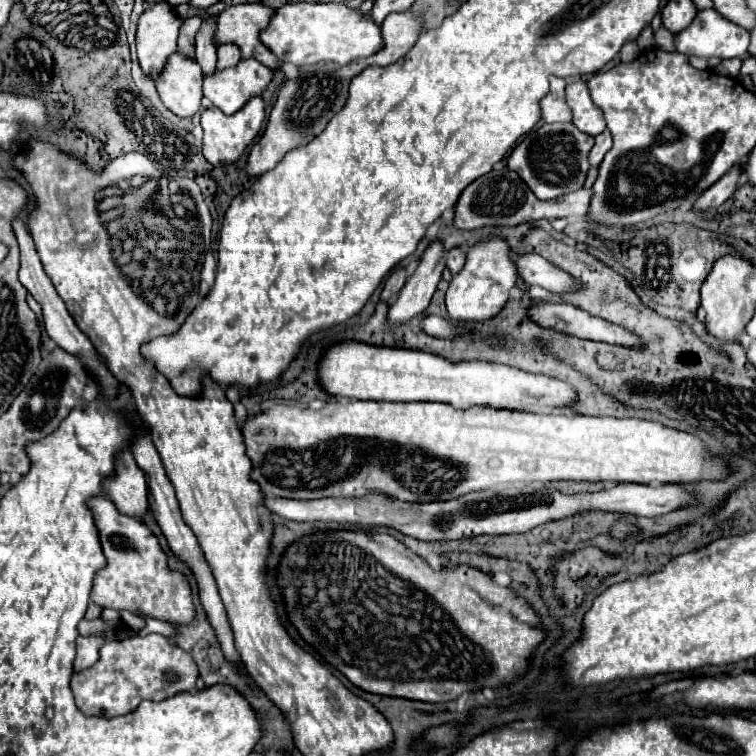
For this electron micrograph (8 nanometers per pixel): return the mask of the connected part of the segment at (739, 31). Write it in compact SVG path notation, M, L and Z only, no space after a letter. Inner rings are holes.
M705 9L705 11L697 13L693 23L685 31L675 35L675 47L683 55L697 55L697 57L707 57L707 59L711 59L711 57L733 59L733 57L743 57L747 53L749 37L751 37L751 33L747 29L731 23L715 9Z

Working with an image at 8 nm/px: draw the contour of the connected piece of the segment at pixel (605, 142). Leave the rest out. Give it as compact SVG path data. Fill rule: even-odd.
M605 129L603 133L599 133L599 135L595 137L595 145L593 145L591 153L589 153L589 163L591 163L593 167L599 167L601 161L603 161L603 157L605 157L605 153L607 153L609 149L611 149L611 133L609 133L609 129Z

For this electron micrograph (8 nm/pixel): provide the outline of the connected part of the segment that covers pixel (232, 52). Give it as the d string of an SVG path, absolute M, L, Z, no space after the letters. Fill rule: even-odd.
M225 43L219 47L219 61L217 61L217 69L225 69L225 67L233 67L241 61L241 51L237 49L237 45L233 43Z

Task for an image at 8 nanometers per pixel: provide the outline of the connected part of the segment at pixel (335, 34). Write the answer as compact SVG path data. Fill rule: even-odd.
M287 3L273 15L269 27L261 33L261 41L269 47L283 63L293 65L313 65L317 61L335 61L347 65L359 57L369 57L383 47L381 27L373 21L371 13L361 13L359 9L349 9L343 3Z

